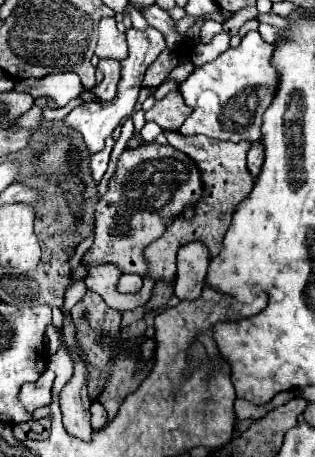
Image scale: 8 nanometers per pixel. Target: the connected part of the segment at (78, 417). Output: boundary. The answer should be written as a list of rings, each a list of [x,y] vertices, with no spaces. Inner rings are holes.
[[[76,357],[74,361],[74,375],[60,391],[60,409],[64,415],[64,427],[70,435],[90,441],[92,439],[92,427],[90,427],[90,397],[88,397],[88,369],[82,357]]]

